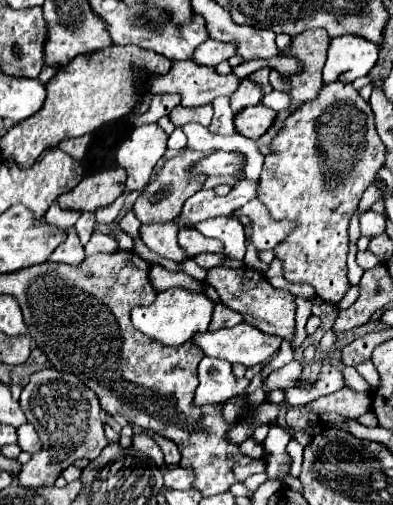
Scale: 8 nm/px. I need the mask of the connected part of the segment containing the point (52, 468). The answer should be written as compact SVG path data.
M42 368L30 374L28 382L22 388L20 406L28 422L36 426L36 432L44 446L42 452L34 454L32 460L22 466L22 472L16 478L24 488L52 486L66 466L74 464L78 458L98 458L102 448L108 444L100 420L100 402L96 394L74 374L56 368Z

